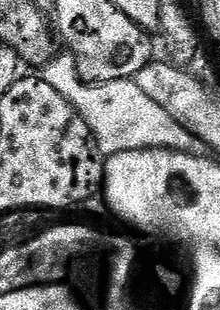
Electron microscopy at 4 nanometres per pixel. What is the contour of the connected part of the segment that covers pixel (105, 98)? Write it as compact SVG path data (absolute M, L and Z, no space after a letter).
M69 52L59 53L41 67L40 76L64 100L68 100L84 116L88 128L104 156L132 152L133 150L178 150L194 152L200 143L194 135L187 132L148 92L139 88L137 81L124 82L84 82L78 74L76 60Z

